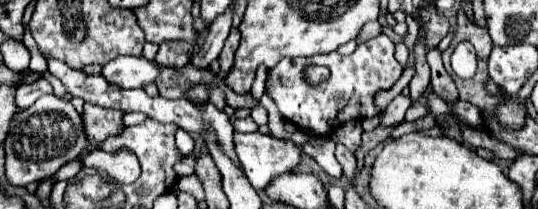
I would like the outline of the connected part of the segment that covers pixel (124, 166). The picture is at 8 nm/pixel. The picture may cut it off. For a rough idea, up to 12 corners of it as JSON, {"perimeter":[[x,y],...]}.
{"perimeter":[[95,149],[85,153],[83,167],[107,171],[121,185],[141,175],[137,155]]}

